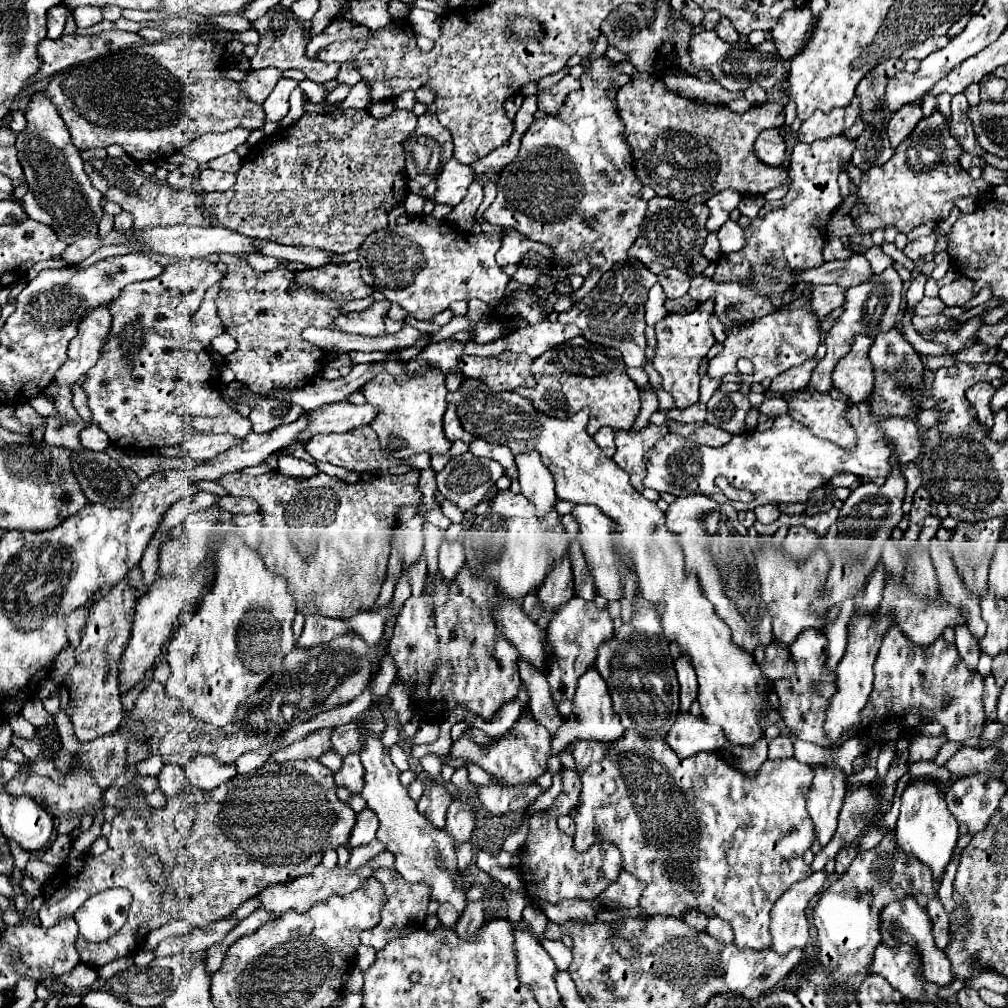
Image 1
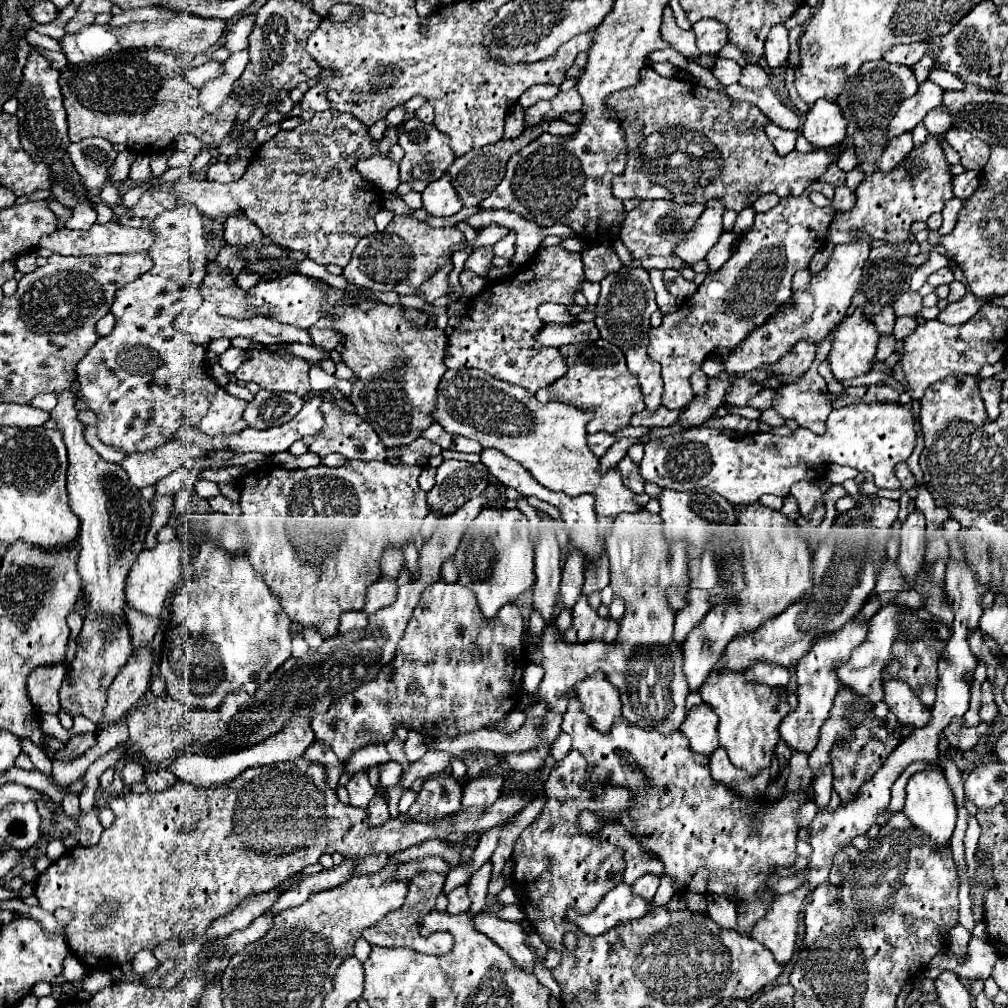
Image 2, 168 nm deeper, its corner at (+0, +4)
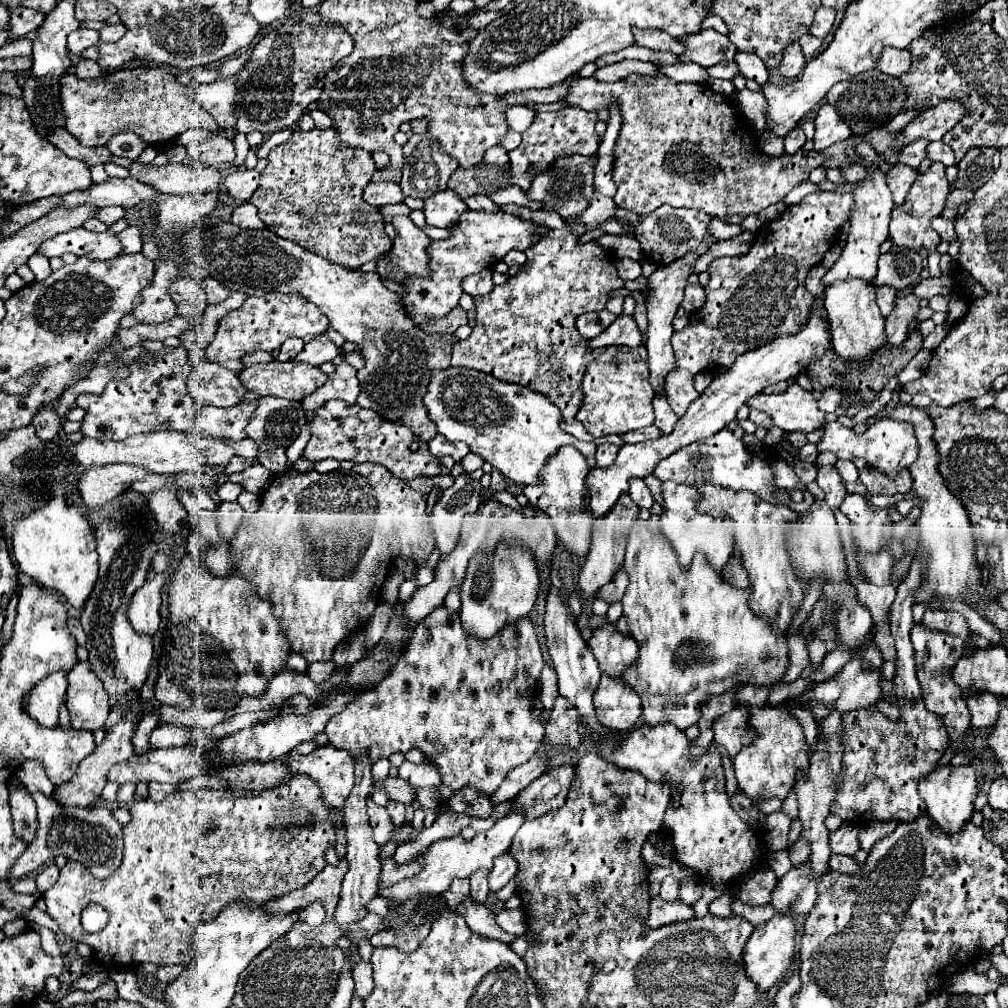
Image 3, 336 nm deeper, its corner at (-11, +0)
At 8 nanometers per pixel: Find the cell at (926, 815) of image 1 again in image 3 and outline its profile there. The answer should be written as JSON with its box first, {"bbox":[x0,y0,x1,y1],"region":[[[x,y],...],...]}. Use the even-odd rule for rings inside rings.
{"bbox":[919,766,979,834],"region":[[[941,766],[919,780],[919,794],[925,800],[927,814],[941,830],[947,830],[949,834],[961,830],[969,820],[969,816],[973,814],[973,800],[977,798],[977,792],[979,790],[973,766]]]}

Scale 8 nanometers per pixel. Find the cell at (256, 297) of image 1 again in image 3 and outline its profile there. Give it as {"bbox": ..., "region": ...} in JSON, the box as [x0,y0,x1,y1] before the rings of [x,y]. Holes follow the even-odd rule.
{"bbox":[239,360,327,400],"region":[[[273,360],[269,364],[255,364],[239,374],[241,384],[259,396],[279,396],[289,400],[303,400],[321,388],[327,376],[313,366],[295,366],[295,362]]]}

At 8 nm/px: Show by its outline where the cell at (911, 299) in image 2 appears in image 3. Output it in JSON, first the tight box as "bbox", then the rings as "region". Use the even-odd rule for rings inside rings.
{"bbox":[885,294,919,346],"region":[[[899,294],[895,298],[893,312],[885,318],[887,344],[899,346],[903,344],[903,334],[909,332],[909,324],[913,316],[919,312],[919,298],[913,294]]]}

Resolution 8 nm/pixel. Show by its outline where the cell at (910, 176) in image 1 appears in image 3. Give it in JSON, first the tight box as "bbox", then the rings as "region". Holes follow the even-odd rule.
{"bbox":[889,162,951,278],"region":[[[935,162],[935,164],[931,164],[931,168],[927,172],[923,172],[923,174],[917,176],[915,184],[911,186],[911,190],[907,194],[905,204],[893,208],[893,214],[891,214],[889,236],[891,236],[893,244],[901,246],[901,248],[913,248],[913,250],[927,248],[929,250],[929,258],[927,260],[929,260],[929,274],[931,274],[931,278],[939,278],[941,276],[941,270],[939,270],[939,258],[941,258],[941,254],[935,252],[935,248],[941,242],[941,238],[931,228],[931,220],[941,214],[949,192],[951,192],[951,188],[949,188],[949,182],[945,178],[945,166],[939,164],[939,162]]]}

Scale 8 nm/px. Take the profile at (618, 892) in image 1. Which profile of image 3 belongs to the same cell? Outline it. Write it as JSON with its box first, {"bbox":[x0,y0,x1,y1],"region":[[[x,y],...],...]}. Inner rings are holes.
{"bbox":[661,876,679,900],"region":[[[667,876],[661,884],[661,898],[663,900],[679,900],[679,880]]]}

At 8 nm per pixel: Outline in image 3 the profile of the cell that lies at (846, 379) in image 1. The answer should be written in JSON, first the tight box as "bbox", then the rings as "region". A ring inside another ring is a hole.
{"bbox":[825,280,885,360],"region":[[[841,280],[827,286],[825,310],[833,336],[835,352],[845,360],[859,360],[885,344],[885,318],[875,302],[875,288],[865,280]]]}

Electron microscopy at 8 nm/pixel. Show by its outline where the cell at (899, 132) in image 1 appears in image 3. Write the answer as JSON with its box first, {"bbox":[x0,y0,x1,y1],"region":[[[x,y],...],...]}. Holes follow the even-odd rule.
{"bbox":[887,164,917,206],"region":[[[895,164],[893,170],[887,172],[887,184],[889,184],[889,190],[893,192],[895,206],[905,202],[907,192],[909,192],[911,184],[915,182],[915,178],[917,178],[917,172],[909,166],[903,166],[903,164]]]}

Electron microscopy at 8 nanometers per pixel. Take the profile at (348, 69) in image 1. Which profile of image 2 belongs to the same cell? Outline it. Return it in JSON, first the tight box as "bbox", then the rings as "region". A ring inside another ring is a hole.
{"bbox":[300,70,334,112],"region":[[[324,70],[324,72],[320,74],[318,84],[312,86],[312,88],[304,94],[304,98],[302,98],[302,102],[300,102],[304,110],[322,112],[322,110],[328,110],[328,108],[330,108],[330,100],[328,100],[328,96],[326,96],[326,92],[328,92],[328,84],[330,84],[332,78],[334,78],[332,70]]]}

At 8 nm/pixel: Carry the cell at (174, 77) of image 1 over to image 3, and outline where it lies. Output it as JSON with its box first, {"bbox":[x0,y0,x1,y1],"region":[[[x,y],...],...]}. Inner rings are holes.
{"bbox":[59,68,219,146],"region":[[[135,68],[109,70],[95,80],[81,80],[75,74],[63,74],[59,80],[65,128],[83,146],[105,146],[113,134],[133,130],[149,146],[165,146],[189,128],[205,128],[219,132],[213,116],[199,106],[195,92],[183,86],[167,68]]]}

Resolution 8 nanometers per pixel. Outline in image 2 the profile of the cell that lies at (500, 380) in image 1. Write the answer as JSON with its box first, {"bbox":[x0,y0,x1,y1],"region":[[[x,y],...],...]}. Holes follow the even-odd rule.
{"bbox":[444,246,584,394],"region":[[[558,246],[542,248],[538,260],[528,268],[516,272],[512,278],[486,286],[474,298],[462,324],[456,326],[448,338],[450,356],[444,360],[446,366],[452,370],[478,368],[498,380],[524,386],[532,394],[552,384],[566,372],[566,364],[558,348],[542,348],[534,342],[534,334],[542,322],[536,316],[536,308],[542,302],[574,304],[572,294],[580,290],[582,280],[584,270],[578,252],[568,252]]]}

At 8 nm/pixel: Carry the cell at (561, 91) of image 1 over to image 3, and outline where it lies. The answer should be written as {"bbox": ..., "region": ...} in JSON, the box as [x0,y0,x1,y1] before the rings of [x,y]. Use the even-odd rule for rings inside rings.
{"bbox":[509,108,599,192],"region":[[[561,108],[557,112],[541,112],[535,114],[533,124],[525,130],[521,146],[509,152],[509,186],[519,186],[523,192],[531,188],[533,182],[533,172],[545,172],[547,168],[553,166],[553,162],[559,156],[569,156],[569,154],[581,154],[581,156],[595,156],[599,150],[599,136],[595,134],[595,122],[597,122],[597,112],[585,112],[579,108]]]}

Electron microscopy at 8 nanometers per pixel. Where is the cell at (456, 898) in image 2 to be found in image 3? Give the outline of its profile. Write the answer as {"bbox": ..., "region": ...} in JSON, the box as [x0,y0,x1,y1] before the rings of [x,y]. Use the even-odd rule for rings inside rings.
{"bbox":[469,870,489,902],"region":[[[479,870],[475,872],[469,880],[471,880],[471,898],[475,898],[475,902],[485,902],[487,894],[489,894],[489,884],[487,884],[487,870]]]}

